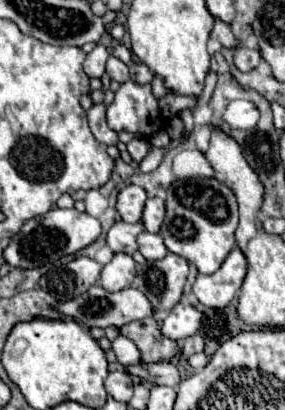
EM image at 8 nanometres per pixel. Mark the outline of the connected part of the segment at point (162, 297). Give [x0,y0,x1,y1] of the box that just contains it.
[134,252,188,310]

